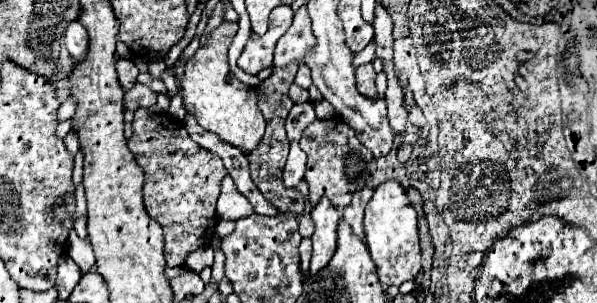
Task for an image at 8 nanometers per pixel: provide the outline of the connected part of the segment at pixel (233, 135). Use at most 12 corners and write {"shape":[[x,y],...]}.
{"shape":[[222,21],[184,67],[200,127],[248,153],[264,135],[254,87],[228,67],[238,23]]}

